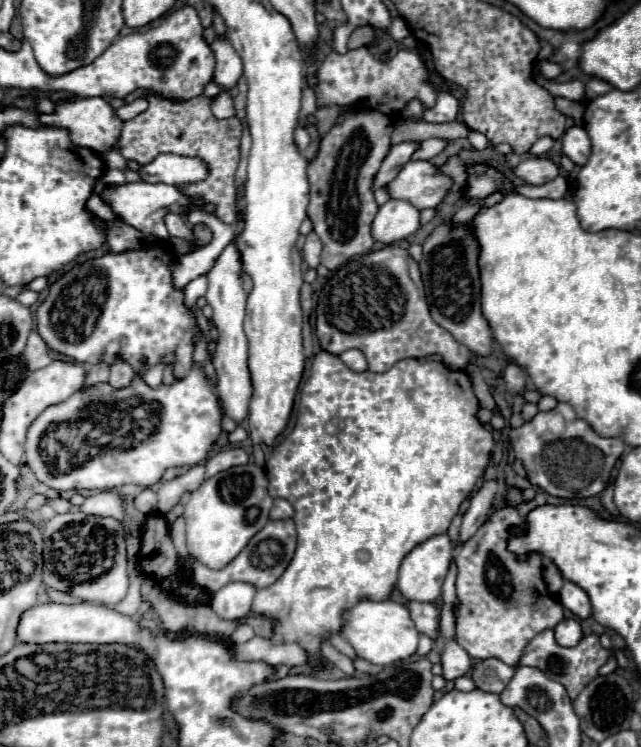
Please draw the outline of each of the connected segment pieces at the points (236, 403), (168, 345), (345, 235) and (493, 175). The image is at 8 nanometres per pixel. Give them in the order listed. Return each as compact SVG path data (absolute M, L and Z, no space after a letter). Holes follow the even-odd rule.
M236 242L228 244L226 250L216 260L214 268L206 274L208 276L208 292L206 300L212 306L212 318L220 332L216 354L214 354L214 368L218 376L218 394L224 406L224 414L240 424L248 416L248 404L252 398L252 380L248 372L248 338L242 330L244 310L246 310L246 292L242 288L242 262L236 248Z
M164 242L164 246L156 244L148 252L108 252L102 258L74 266L50 286L48 298L40 304L36 312L38 334L52 350L90 366L100 360L112 364L114 356L122 354L140 374L158 362L174 362L174 376L182 378L182 374L186 374L192 366L192 336L198 332L198 324L194 312L184 306L184 292L178 292L172 286L172 274L168 266L174 260L174 252L168 246L170 244ZM142 356L148 360L146 364L140 364Z
M348 110L340 124L322 138L318 156L310 162L310 206L308 218L314 224L314 232L322 242L322 264L328 270L336 270L354 256L368 254L374 246L370 234L372 220L378 212L374 200L374 178L382 160L390 152L390 136L394 122L390 116L372 110Z
M476 164L470 166L470 180L468 180L468 190L466 194L470 198L484 198L490 192L494 192L494 188L502 188L502 190L512 190L512 184L508 180L504 180L504 176L488 166L488 164Z

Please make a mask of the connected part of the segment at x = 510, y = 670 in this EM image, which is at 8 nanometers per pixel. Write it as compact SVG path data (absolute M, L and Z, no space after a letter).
M488 658L472 668L472 680L480 690L500 694L514 676L514 672L516 672L514 666L508 666L498 658Z

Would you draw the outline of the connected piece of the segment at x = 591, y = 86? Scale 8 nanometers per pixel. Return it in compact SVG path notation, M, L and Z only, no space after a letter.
M590 78L586 82L586 96L588 96L588 100L594 100L594 98L598 98L598 96L610 92L610 90L612 90L612 86L608 82L602 82L600 78Z

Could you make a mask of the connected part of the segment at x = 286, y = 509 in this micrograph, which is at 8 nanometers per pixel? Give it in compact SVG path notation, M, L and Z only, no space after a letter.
M276 498L274 500L274 506L270 510L270 518L272 520L284 520L284 518L290 518L294 514L294 508L290 506L290 502L286 502L284 498Z

